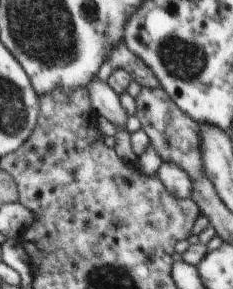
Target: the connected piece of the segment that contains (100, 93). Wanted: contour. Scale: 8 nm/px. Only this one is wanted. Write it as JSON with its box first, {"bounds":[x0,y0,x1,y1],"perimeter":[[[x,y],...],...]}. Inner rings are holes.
{"bounds":[88,76,129,131],"perimeter":[[[97,76],[93,78],[88,89],[92,108],[110,120],[120,131],[126,131],[129,115],[120,103],[119,94],[114,92],[108,83],[97,79]]]}

